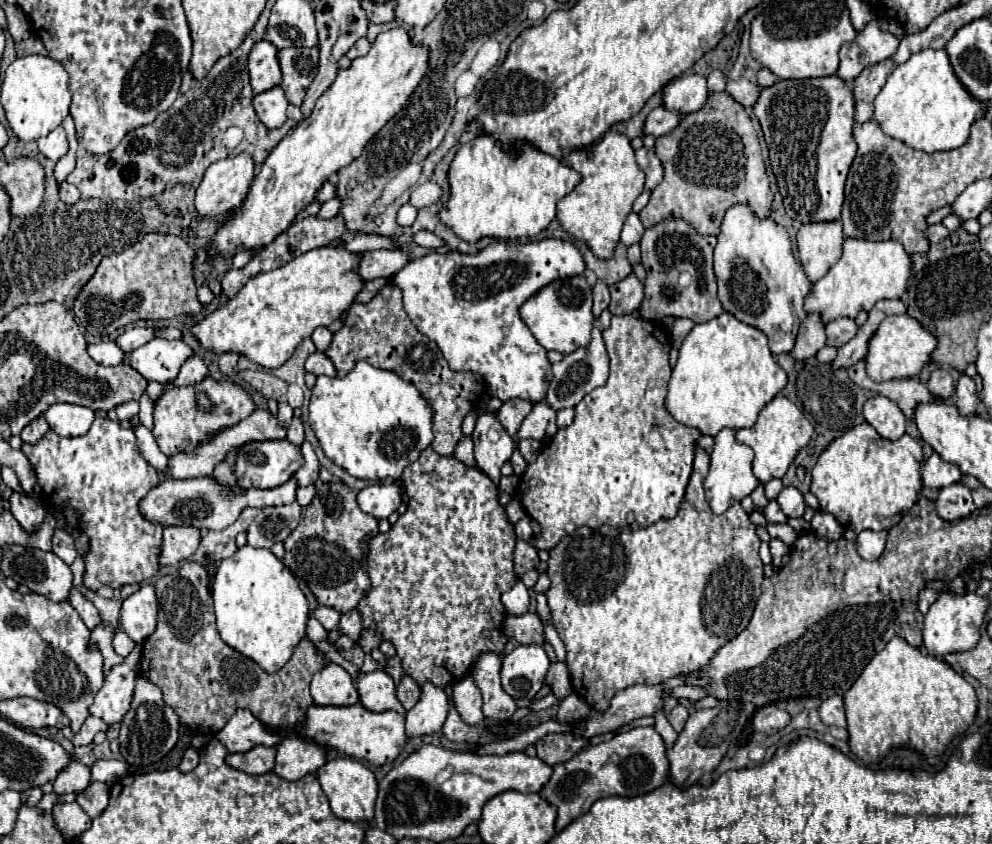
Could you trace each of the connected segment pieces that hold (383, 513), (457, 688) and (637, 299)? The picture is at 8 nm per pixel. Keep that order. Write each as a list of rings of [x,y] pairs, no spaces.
[[[393,482],[373,484],[373,486],[367,486],[357,492],[357,504],[365,514],[369,514],[377,520],[387,518],[389,514],[393,514],[399,508],[401,492],[403,492],[403,488],[399,488]]]
[[[467,676],[465,680],[461,680],[461,682],[457,682],[453,686],[453,692],[451,692],[449,700],[453,702],[455,710],[463,718],[463,722],[467,722],[467,724],[481,724],[485,720],[485,716],[481,712],[481,704],[483,704],[481,702],[481,692],[475,686],[471,676]]]
[[[629,274],[621,282],[609,286],[609,292],[611,292],[609,312],[613,316],[633,314],[635,310],[639,310],[641,300],[643,300],[643,284],[637,280],[635,274]]]

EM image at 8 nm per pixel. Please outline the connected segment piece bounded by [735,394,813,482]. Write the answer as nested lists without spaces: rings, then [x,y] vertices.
[[[777,394],[761,412],[759,420],[753,428],[743,428],[735,432],[735,438],[739,444],[747,444],[755,452],[753,460],[753,474],[759,478],[759,482],[769,482],[773,478],[783,478],[789,464],[797,456],[797,452],[807,446],[809,438],[813,434],[811,422],[805,418],[805,414],[783,394]]]

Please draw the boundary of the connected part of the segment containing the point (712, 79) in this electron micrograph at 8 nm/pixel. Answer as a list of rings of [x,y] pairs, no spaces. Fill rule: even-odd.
[[[713,70],[713,72],[707,76],[707,88],[709,88],[709,94],[721,92],[721,90],[725,90],[725,86],[727,86],[727,78],[725,78],[725,74],[723,74],[721,70]]]

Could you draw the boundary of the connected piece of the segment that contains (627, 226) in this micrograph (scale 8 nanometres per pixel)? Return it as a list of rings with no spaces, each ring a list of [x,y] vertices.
[[[631,212],[631,214],[627,216],[627,220],[625,220],[625,224],[623,224],[623,232],[621,232],[621,242],[623,242],[625,246],[637,244],[637,242],[641,240],[643,232],[645,232],[645,228],[643,228],[643,224],[641,224],[639,216],[637,216],[635,212]]]

